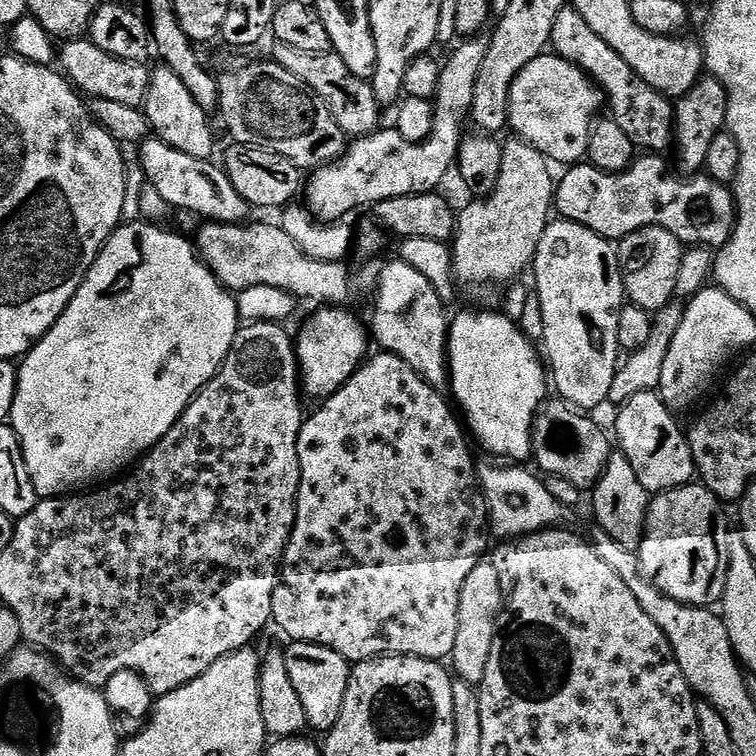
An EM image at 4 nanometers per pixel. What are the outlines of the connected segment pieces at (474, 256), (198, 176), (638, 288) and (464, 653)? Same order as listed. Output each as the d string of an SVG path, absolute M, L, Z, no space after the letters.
M512 138L509 144L505 143L502 147L502 174L498 174L498 186L492 192L491 196L487 198L480 198L472 203L470 206L458 213L456 222L456 235L451 241L450 247L452 250L452 271L455 279L460 280L464 284L504 284L515 281L526 269L531 265L536 258L536 251L538 250L538 242L542 242L542 234L546 230L546 226L550 223L550 217L554 212L554 176L552 180L552 172L550 169L550 161L547 156L543 156L533 144L527 144L526 141L519 138Z
M149 138L139 145L138 161L144 168L147 183L172 208L181 208L184 212L193 212L196 216L204 216L205 221L217 224L238 224L249 219L249 204L234 190L227 172L223 167L207 160L190 158L190 154L182 154L182 150L174 150L166 142Z
M656 224L649 228L640 228L619 241L618 251L624 295L631 303L653 314L673 303L678 286L678 266L682 266L686 248L678 238L674 238L674 234L670 234L670 230L659 228Z
M491 562L474 566L466 582L462 582L462 594L458 602L458 638L454 638L454 650L450 657L451 671L459 679L479 686L482 678L486 678L486 662L490 662L490 650L494 650L505 608L506 593L502 590L498 570Z

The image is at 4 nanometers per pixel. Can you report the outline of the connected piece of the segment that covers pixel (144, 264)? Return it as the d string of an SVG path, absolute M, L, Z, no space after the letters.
M125 223L113 232L102 246L98 258L90 266L82 286L78 286L64 313L56 319L49 332L29 350L28 355L19 361L10 423L22 442L26 470L30 470L30 482L34 482L37 497L63 498L80 494L119 477L123 473L120 471L127 464L135 465L174 427L178 418L182 418L184 411L192 405L192 399L216 377L225 358L232 351L232 343L242 324L240 311L236 308L236 296L220 284L214 273L204 265L191 239L187 240L176 232L167 232L156 224L142 223Z

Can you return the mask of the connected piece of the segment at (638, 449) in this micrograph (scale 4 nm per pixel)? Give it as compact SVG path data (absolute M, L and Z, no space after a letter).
M655 391L643 392L642 394L634 394L634 398L630 398L626 403L619 405L616 416L616 436L614 432L614 440L618 443L619 451L630 462L630 466L634 466L634 474L638 474L638 482L642 482L642 486L649 494L659 494L669 492L675 488L680 488L684 484L693 483L694 477L697 475L696 463L692 457L692 451L688 445L688 437L685 429L680 429L680 424L673 412L662 402L662 398Z

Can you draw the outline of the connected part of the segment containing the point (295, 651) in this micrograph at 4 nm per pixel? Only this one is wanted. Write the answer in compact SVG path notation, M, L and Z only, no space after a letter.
M292 642L287 646L289 648L283 649L286 670L290 673L290 682L294 682L294 690L298 690L302 710L306 710L308 728L317 728L320 734L326 734L335 726L342 714L342 702L348 689L350 662L342 658L342 654L321 644Z

